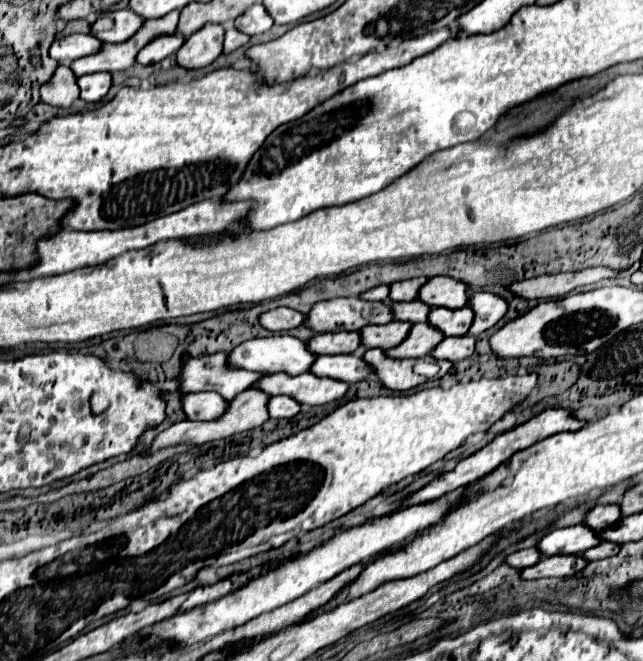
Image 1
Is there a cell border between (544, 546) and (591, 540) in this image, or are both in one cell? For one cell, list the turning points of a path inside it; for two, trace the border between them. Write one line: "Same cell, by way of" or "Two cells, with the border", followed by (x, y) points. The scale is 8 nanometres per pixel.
Same cell, by way of (584, 532)

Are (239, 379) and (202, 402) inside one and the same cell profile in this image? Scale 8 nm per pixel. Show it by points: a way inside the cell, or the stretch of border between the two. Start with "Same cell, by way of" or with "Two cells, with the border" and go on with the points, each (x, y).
Two cells, with the border (184, 393), (189, 394), (205, 391), (214, 391), (218, 394), (221, 394), (226, 400), (229, 401)

